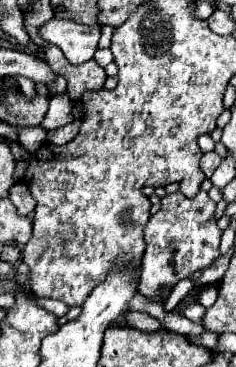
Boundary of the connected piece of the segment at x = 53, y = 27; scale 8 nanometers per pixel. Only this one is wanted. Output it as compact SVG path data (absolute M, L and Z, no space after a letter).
M50 19L42 29L40 35L50 43L62 49L64 57L72 65L80 65L90 61L98 49L100 41L100 27L78 25L72 21Z

